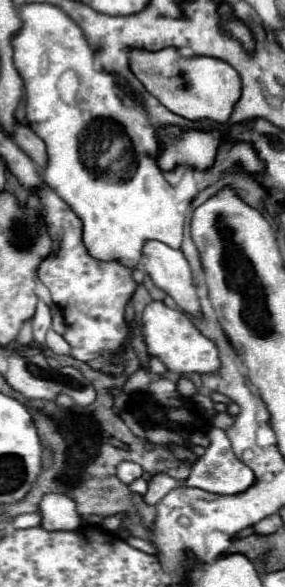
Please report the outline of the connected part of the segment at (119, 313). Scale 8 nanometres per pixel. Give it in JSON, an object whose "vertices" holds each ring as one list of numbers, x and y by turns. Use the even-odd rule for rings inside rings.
{"vertices":[[44,188,40,198,48,232,54,240,54,252,38,268,38,278,50,290,54,304,62,310,66,324,64,338,72,346,70,354,96,370,120,374,120,364,112,362,112,356,122,354,126,344,128,326,124,322,124,310,138,288,132,278,132,268,126,268,118,260,102,262,92,258,82,240,82,220,72,208,50,188]]}

